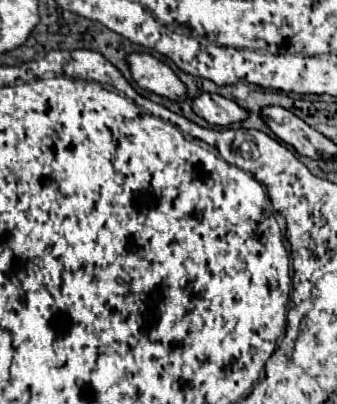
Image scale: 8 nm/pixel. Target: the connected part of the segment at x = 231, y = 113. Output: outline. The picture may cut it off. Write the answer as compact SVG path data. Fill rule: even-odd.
M201 93L199 97L193 99L193 111L203 117L211 125L231 125L239 123L247 117L245 109L241 109L235 101L225 99L215 93Z

